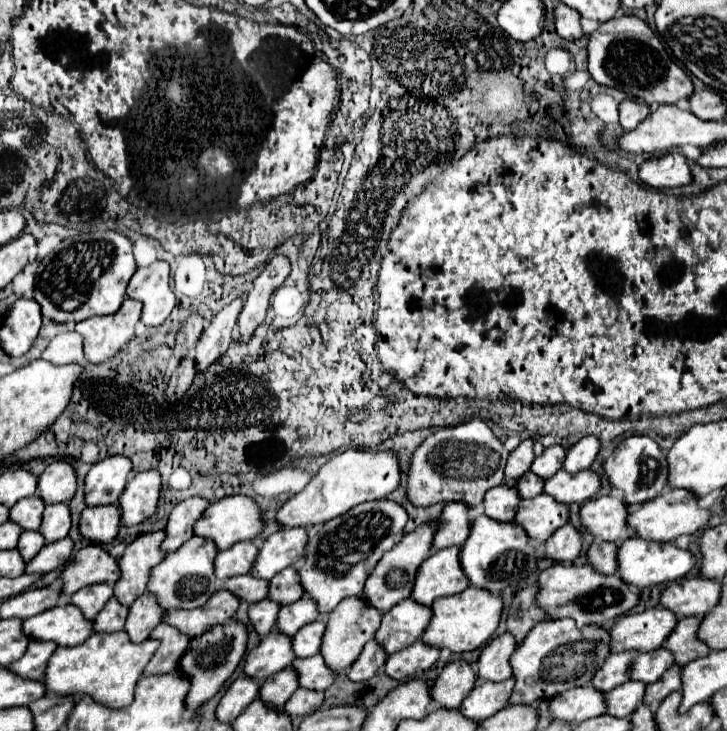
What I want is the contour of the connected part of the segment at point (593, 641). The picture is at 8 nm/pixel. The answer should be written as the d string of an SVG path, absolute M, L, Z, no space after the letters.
M571 618L561 620L541 620L537 622L527 638L517 646L511 668L517 680L511 704L535 704L537 700L553 698L573 686L585 686L591 682L595 672L603 666L609 648L609 632L601 626L583 626L577 628Z

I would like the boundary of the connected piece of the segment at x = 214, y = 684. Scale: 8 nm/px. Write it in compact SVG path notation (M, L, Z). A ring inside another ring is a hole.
M229 622L225 626L213 626L213 630L197 636L191 640L189 650L185 652L185 656L181 658L179 670L183 676L187 676L191 680L191 690L187 694L187 708L195 710L199 706L203 706L207 700L211 700L219 688L225 684L227 678L231 678L231 674L235 672L235 668L239 666L245 650L247 650L247 626L243 622Z

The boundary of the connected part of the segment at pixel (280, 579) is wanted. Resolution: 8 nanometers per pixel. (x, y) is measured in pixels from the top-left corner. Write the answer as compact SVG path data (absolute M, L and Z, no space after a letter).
M293 566L281 570L277 578L269 580L269 598L281 604L291 604L297 602L305 594L301 586L301 578Z

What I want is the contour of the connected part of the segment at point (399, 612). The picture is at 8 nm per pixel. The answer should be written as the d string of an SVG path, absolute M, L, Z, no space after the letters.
M413 598L401 600L387 614L383 614L375 640L385 648L387 654L399 652L421 638L425 626L429 626L429 618L433 618L433 610L429 606L423 606Z

